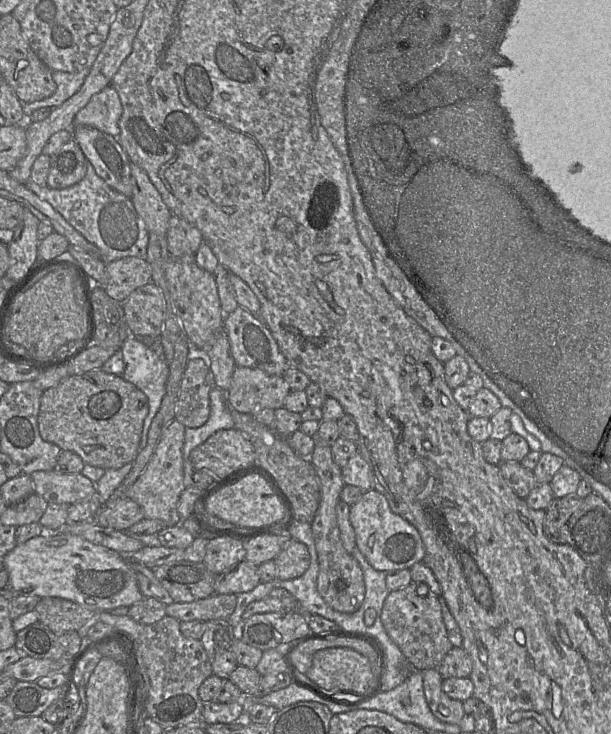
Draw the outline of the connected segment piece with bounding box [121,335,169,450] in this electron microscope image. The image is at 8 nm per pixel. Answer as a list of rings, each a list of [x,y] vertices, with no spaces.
[[[130,335],[122,344],[125,369],[122,377],[134,384],[148,398],[149,412],[144,420],[139,449],[147,444],[148,431],[166,392],[169,369],[158,349]]]

